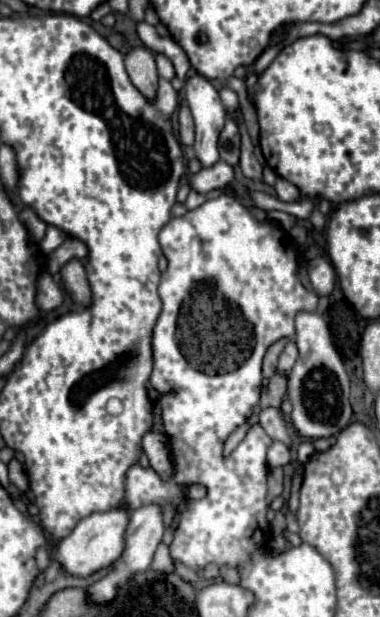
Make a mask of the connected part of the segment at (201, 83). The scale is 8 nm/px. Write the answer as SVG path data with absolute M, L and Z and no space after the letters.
M193 75L185 81L183 97L191 109L195 121L195 153L203 167L211 167L219 161L217 139L225 123L225 107L213 83L203 75Z

